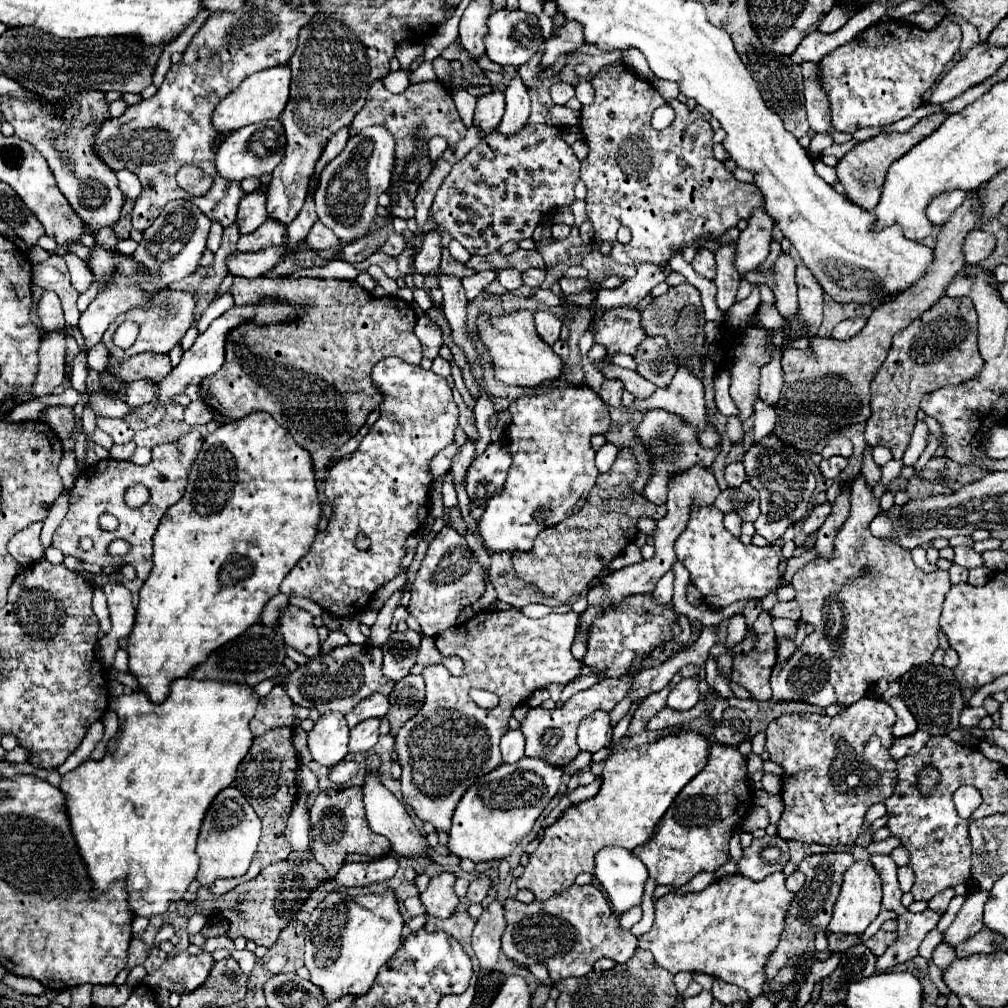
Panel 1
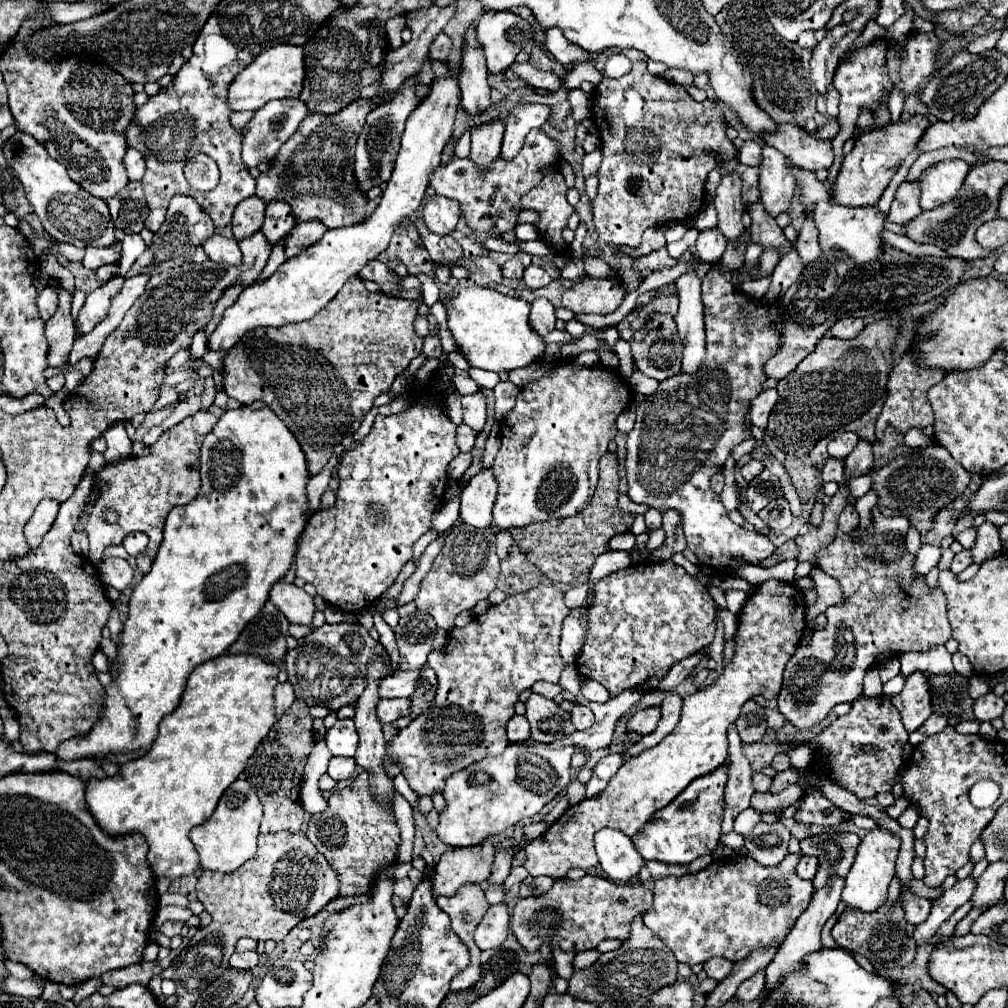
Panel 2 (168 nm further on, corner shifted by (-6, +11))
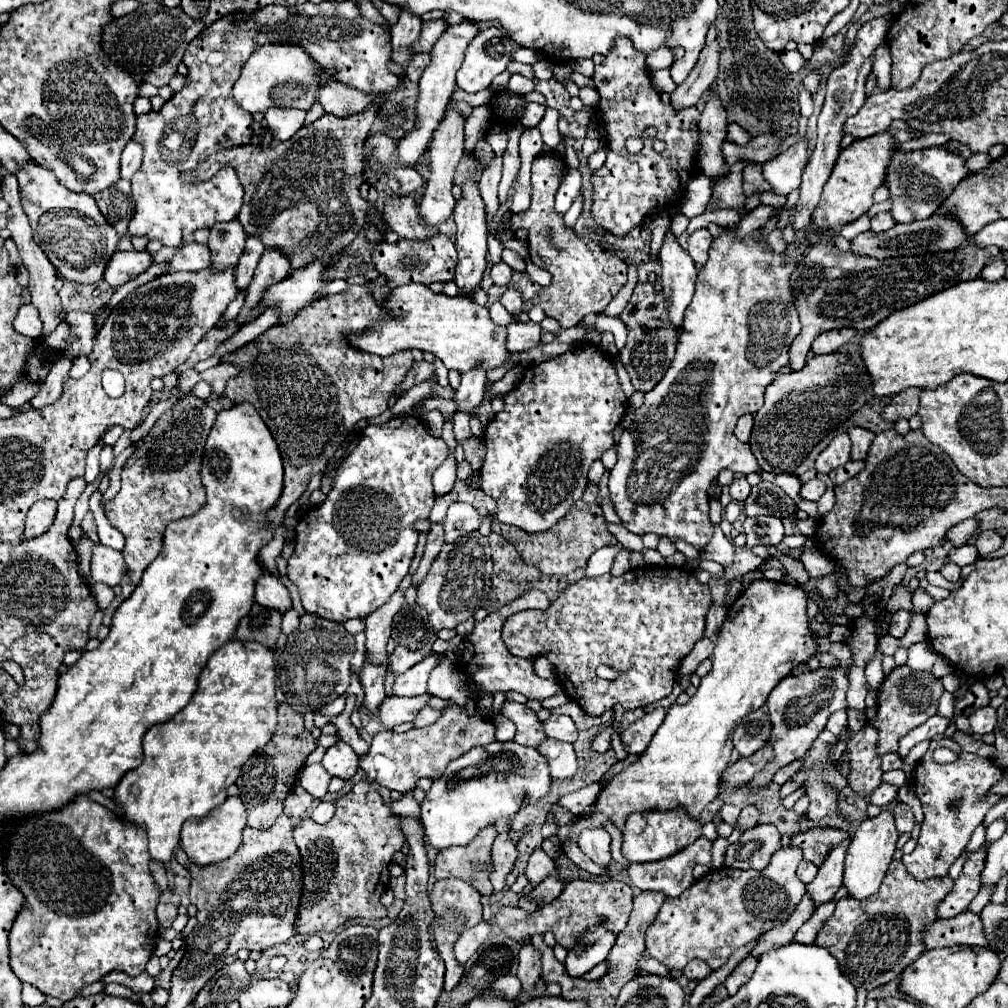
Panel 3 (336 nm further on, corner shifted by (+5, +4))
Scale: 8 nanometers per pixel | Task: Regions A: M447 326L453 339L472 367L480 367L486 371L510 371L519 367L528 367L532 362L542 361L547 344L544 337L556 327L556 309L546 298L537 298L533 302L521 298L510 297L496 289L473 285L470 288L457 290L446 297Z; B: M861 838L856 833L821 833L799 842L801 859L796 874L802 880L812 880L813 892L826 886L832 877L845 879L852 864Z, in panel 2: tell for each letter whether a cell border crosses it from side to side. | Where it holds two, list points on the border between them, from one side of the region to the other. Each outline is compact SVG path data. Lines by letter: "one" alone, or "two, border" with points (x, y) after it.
A: two, border (532, 302), (528, 320), (531, 327), (543, 337)
B: two, border (801, 854), (814, 855), (817, 858), (818, 863), (815, 875), (810, 879)

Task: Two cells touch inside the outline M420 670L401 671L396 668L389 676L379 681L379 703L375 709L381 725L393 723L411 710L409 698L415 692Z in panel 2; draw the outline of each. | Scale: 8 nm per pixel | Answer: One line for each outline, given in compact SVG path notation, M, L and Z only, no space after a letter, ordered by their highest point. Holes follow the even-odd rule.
M396 668L389 676L379 681L379 700L410 698L420 678L420 670L401 671Z
M394 698L379 700L375 709L376 717L381 725L393 723L402 716L408 716L411 710L409 698Z

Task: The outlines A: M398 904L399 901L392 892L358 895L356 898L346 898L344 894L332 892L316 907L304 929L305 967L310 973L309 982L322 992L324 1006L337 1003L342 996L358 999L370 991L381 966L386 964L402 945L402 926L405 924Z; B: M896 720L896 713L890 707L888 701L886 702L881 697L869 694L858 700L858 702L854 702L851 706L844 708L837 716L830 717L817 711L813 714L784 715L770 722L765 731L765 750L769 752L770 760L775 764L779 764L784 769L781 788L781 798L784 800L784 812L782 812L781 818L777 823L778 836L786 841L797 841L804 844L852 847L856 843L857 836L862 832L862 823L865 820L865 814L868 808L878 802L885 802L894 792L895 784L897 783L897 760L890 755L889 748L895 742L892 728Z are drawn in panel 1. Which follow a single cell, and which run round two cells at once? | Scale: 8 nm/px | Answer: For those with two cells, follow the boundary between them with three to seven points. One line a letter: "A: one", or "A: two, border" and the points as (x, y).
A: one
B: one

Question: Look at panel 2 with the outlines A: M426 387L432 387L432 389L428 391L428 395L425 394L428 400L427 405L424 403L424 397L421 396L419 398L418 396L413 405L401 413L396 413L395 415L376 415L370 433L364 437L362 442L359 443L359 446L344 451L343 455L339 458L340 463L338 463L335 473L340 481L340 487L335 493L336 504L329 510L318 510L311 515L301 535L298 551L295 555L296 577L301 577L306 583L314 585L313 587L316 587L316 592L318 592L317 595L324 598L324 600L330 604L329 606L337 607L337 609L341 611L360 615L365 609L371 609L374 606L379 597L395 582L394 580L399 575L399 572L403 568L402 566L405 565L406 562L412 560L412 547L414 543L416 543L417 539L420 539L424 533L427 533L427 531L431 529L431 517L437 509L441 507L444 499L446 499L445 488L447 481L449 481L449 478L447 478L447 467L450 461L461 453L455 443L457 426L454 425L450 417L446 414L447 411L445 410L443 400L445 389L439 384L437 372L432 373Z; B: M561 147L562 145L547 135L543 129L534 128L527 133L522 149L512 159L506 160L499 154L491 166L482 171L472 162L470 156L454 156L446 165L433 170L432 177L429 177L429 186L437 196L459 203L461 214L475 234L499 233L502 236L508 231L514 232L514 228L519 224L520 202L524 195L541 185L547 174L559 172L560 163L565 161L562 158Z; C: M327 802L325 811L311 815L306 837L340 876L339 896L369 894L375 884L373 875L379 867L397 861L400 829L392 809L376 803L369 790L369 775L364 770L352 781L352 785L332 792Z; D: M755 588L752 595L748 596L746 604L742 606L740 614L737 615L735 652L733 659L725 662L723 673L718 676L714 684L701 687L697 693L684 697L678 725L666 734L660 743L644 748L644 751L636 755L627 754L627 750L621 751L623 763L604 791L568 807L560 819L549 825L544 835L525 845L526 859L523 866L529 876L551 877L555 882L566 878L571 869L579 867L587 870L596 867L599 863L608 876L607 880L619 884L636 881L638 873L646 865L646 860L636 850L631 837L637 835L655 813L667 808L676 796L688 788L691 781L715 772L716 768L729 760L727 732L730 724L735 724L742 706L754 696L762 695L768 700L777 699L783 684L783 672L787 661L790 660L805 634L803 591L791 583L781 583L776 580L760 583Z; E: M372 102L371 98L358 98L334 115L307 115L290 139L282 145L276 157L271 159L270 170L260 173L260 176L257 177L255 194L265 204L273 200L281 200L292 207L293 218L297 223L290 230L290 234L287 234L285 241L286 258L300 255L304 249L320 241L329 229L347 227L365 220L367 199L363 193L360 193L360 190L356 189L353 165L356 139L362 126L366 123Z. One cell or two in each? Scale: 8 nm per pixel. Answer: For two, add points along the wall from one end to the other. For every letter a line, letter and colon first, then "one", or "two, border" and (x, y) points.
A: one
B: one
C: one
D: two, border (630, 837), (616, 828), (601, 828), (593, 836), (594, 850), (599, 862)
E: two, border (297, 222), (319, 219), (329, 228)

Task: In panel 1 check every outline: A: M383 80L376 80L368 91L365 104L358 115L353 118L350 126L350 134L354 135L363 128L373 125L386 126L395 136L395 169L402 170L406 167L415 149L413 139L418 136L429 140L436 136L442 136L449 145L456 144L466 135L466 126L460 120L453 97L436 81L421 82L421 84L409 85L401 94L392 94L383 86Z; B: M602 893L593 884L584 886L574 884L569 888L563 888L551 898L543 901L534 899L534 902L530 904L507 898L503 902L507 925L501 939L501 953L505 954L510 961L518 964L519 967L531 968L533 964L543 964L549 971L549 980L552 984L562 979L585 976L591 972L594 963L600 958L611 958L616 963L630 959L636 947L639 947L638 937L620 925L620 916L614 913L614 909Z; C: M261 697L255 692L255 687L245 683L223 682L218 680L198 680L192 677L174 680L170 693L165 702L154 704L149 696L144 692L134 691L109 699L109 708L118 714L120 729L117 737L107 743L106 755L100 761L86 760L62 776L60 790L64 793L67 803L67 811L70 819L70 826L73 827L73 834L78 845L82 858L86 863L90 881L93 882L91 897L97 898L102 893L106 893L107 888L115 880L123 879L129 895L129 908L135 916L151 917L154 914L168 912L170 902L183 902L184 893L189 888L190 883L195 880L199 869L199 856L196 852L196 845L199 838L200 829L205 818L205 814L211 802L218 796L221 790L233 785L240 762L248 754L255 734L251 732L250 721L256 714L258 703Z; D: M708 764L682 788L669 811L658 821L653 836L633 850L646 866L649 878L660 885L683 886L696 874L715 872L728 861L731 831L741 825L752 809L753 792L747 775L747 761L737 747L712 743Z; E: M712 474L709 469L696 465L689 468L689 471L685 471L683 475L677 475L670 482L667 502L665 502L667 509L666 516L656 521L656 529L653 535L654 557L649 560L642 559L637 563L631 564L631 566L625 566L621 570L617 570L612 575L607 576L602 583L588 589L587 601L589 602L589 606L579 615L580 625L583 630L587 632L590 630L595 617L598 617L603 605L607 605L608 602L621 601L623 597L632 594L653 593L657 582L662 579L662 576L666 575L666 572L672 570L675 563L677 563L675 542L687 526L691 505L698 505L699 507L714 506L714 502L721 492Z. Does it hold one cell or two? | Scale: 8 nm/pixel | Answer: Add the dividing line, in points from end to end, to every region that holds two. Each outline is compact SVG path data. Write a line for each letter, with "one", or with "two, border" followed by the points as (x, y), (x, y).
A: one
B: one
C: one
D: one
E: one

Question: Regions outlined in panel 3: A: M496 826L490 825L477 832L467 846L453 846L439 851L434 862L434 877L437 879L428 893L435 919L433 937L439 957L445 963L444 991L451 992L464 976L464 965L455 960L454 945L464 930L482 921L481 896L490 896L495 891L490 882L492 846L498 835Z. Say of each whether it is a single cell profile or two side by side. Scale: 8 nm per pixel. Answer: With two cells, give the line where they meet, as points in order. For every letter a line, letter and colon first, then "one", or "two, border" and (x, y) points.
A: two, border (437, 880), (446, 877), (457, 877), (469, 883), (480, 896)

